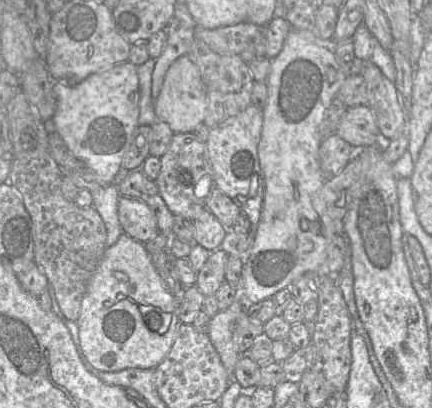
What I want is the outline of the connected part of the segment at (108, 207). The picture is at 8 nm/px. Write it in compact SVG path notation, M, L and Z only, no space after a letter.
M115 184L99 187L91 192L93 207L101 216L107 231L106 248L112 246L123 233L118 218L118 201L120 192Z

